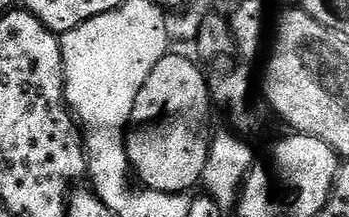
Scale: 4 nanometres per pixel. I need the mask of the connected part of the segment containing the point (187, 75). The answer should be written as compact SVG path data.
M169 51L158 67L150 71L146 83L142 83L142 91L138 91L126 133L128 164L145 190L153 189L156 195L187 194L192 191L188 189L201 184L210 144L209 134L204 134L208 105L208 77L190 58Z

